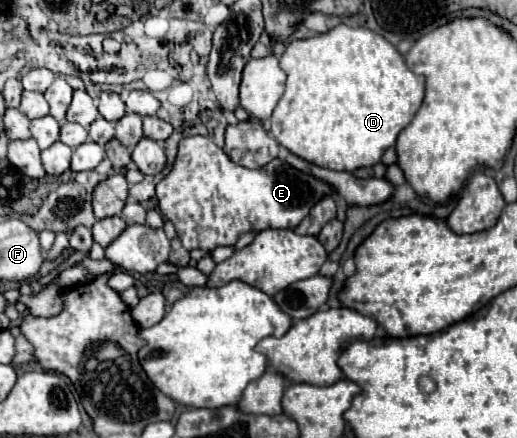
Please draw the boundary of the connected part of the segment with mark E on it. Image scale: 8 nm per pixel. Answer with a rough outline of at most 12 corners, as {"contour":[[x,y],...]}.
{"contour":[[184,137],[156,185],[188,251],[296,229],[332,189]]}

